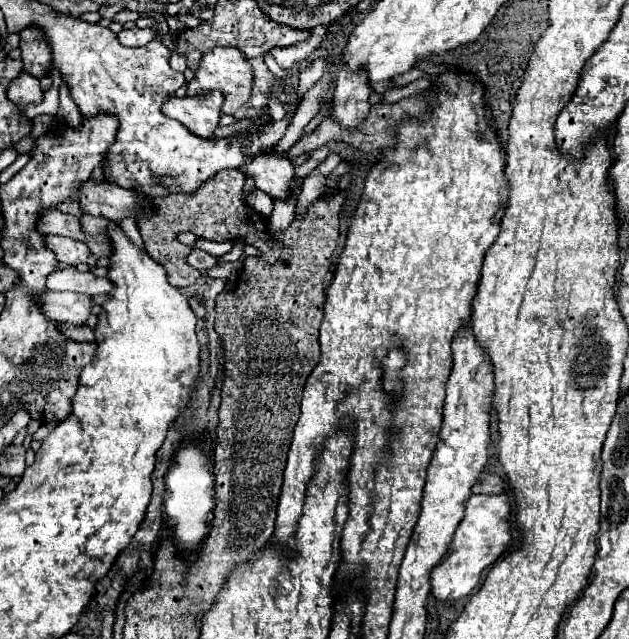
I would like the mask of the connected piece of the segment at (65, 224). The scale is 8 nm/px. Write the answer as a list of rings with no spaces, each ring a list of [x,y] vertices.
[[[49,208],[49,212],[41,216],[41,224],[37,224],[37,230],[41,230],[41,234],[59,234],[73,240],[85,240],[79,216],[63,214],[55,208]]]

